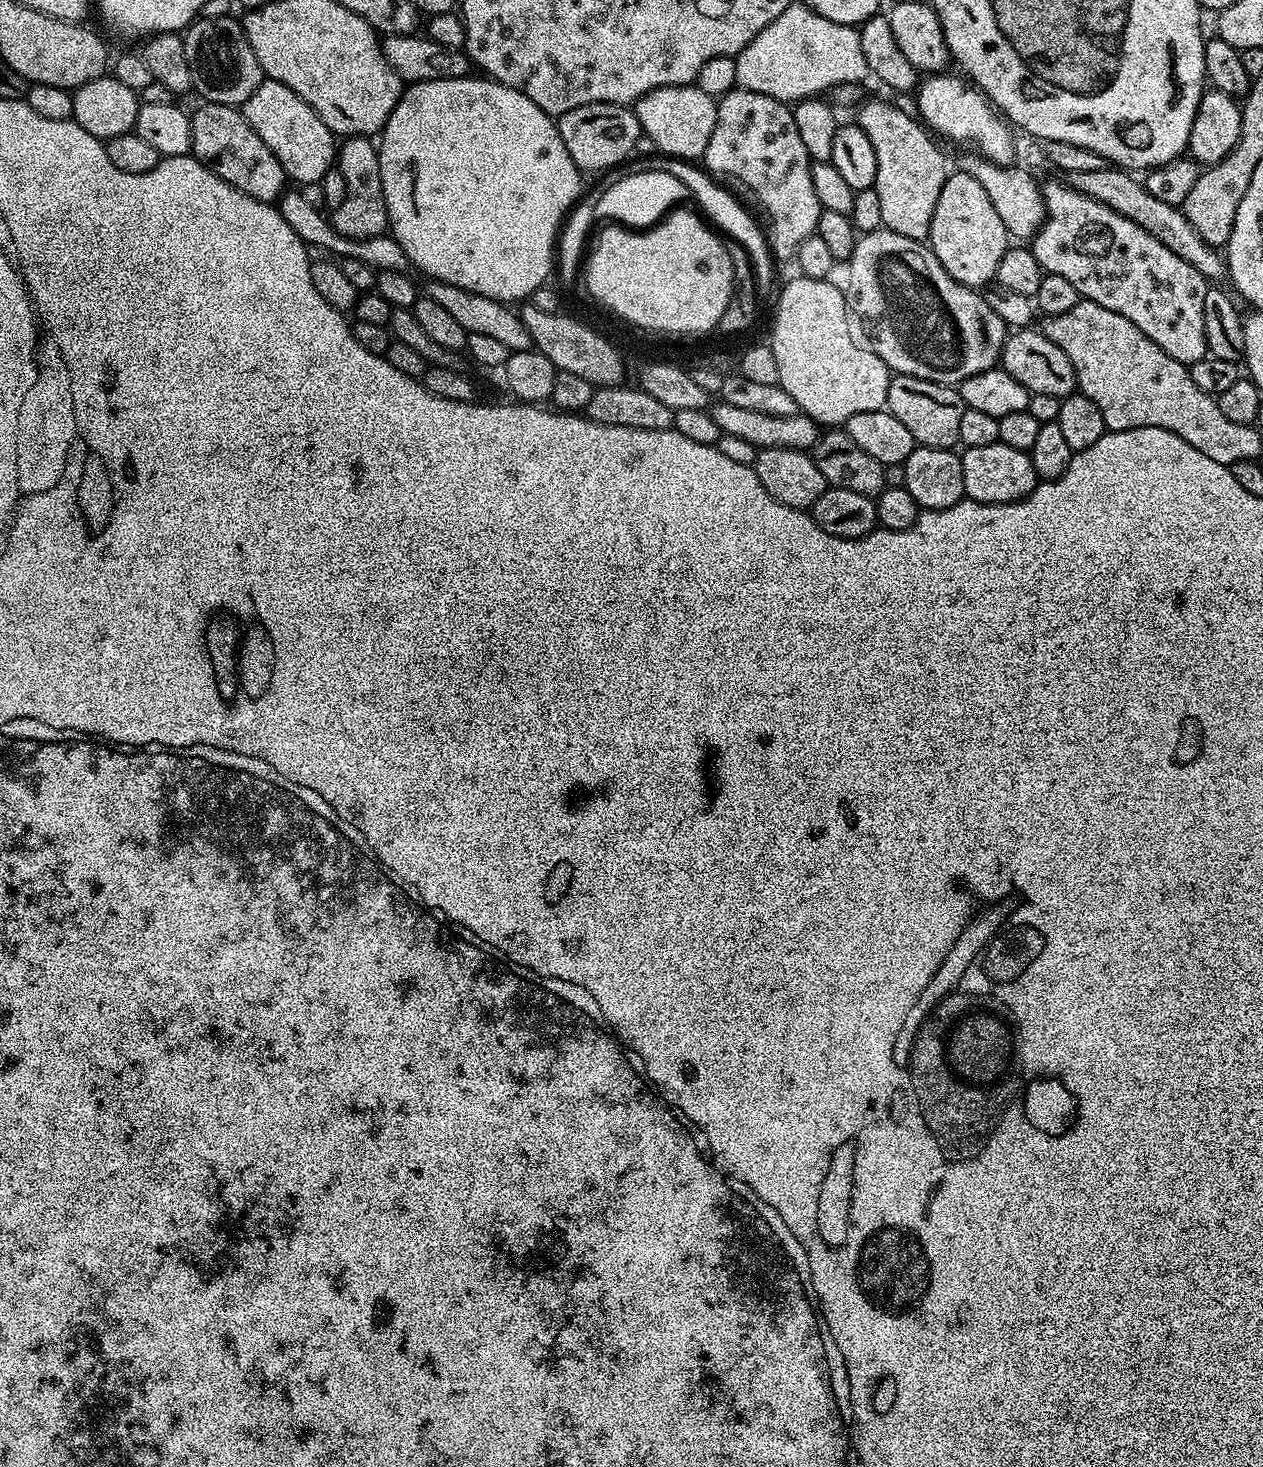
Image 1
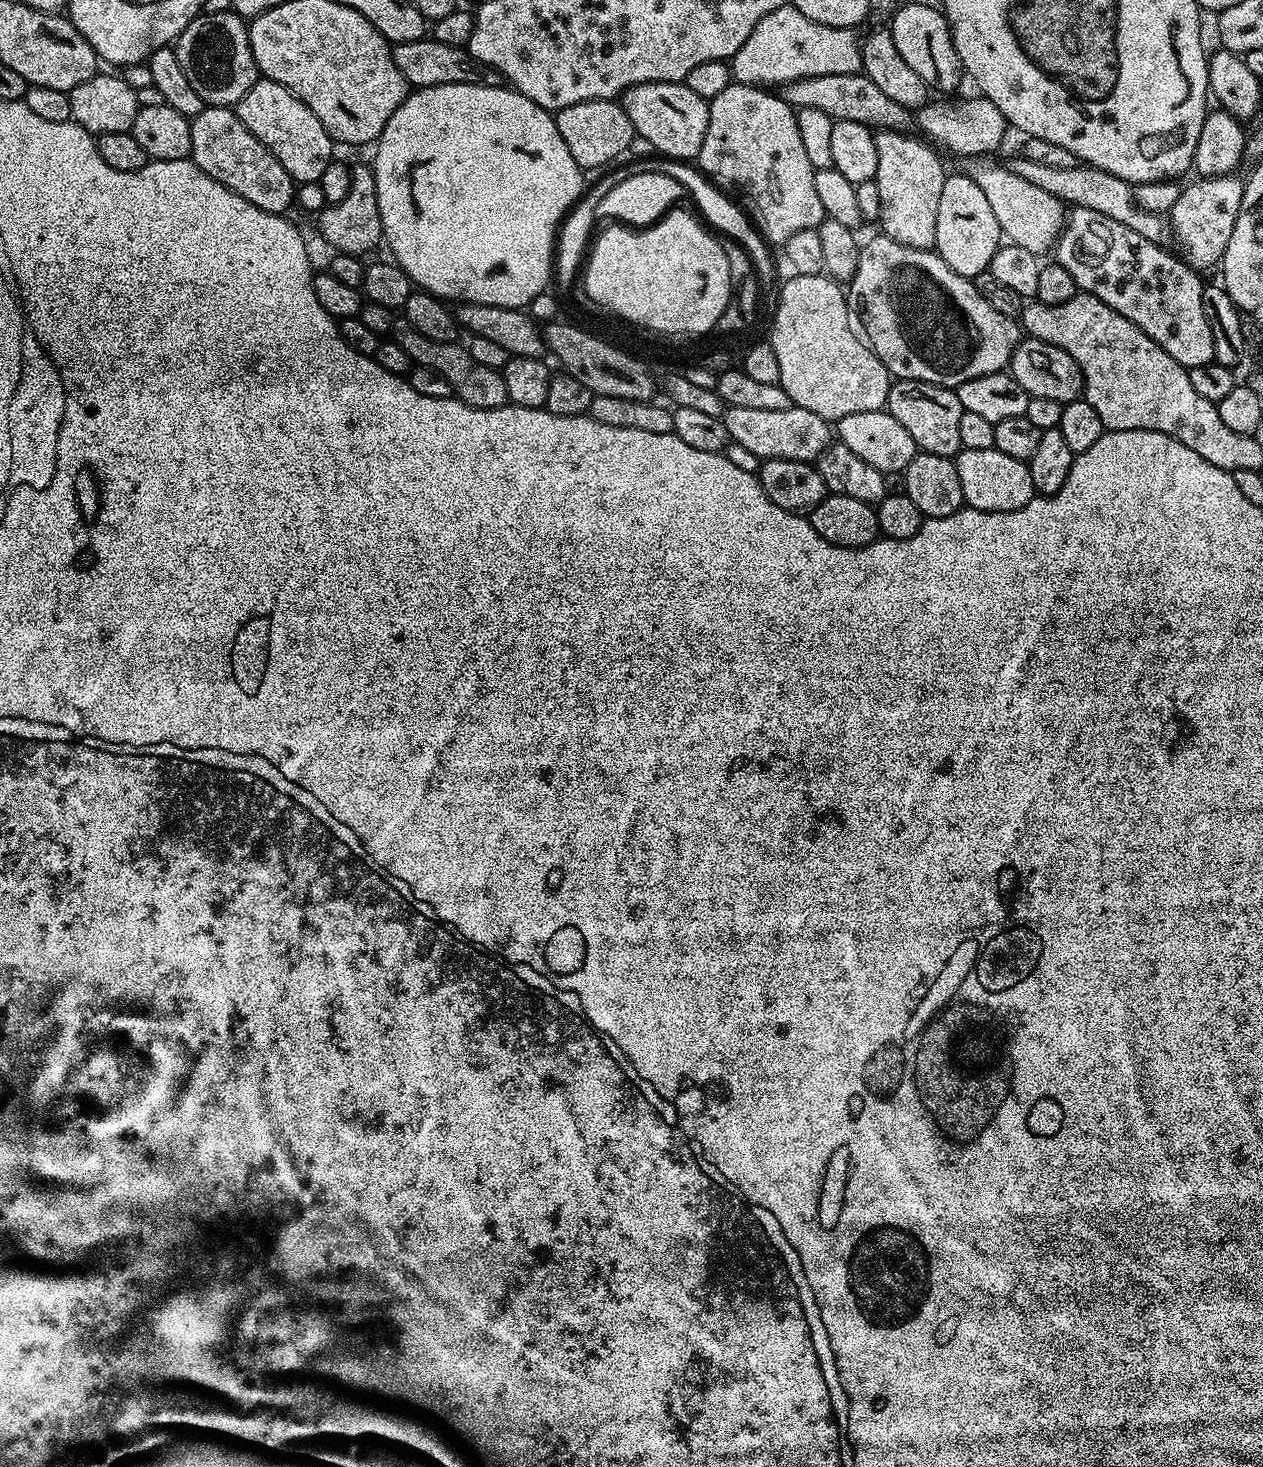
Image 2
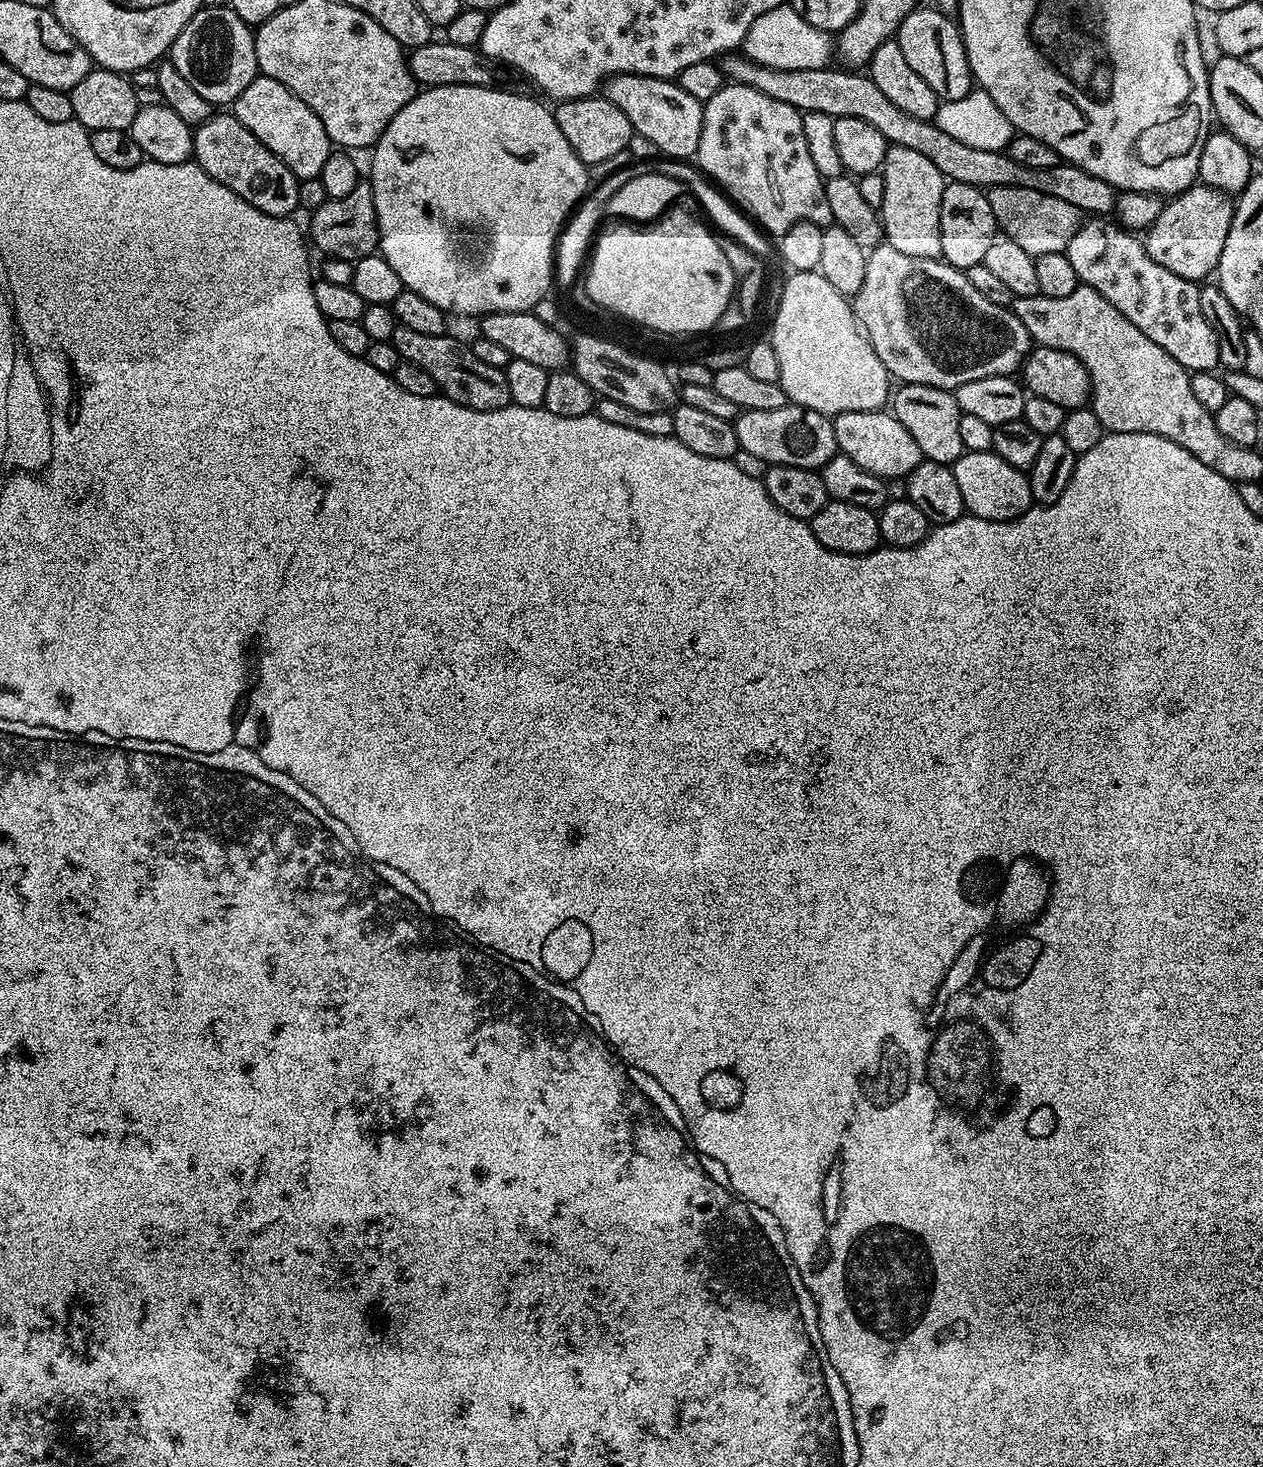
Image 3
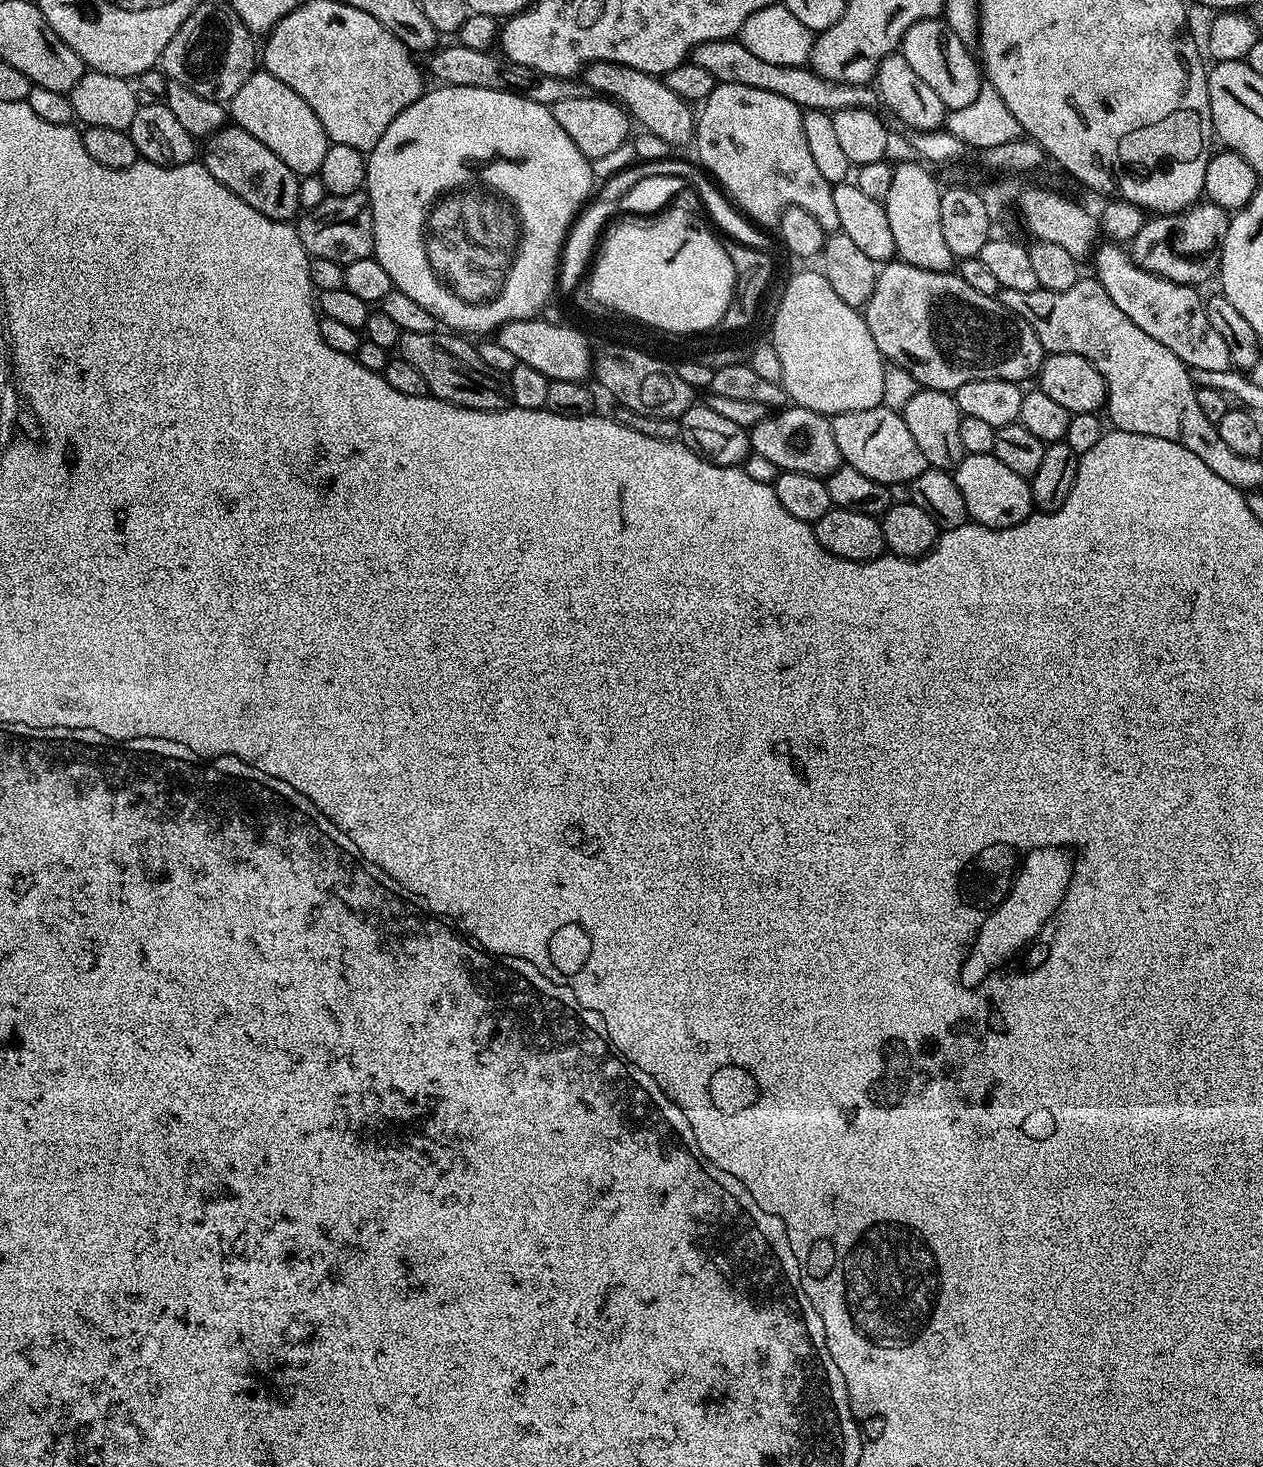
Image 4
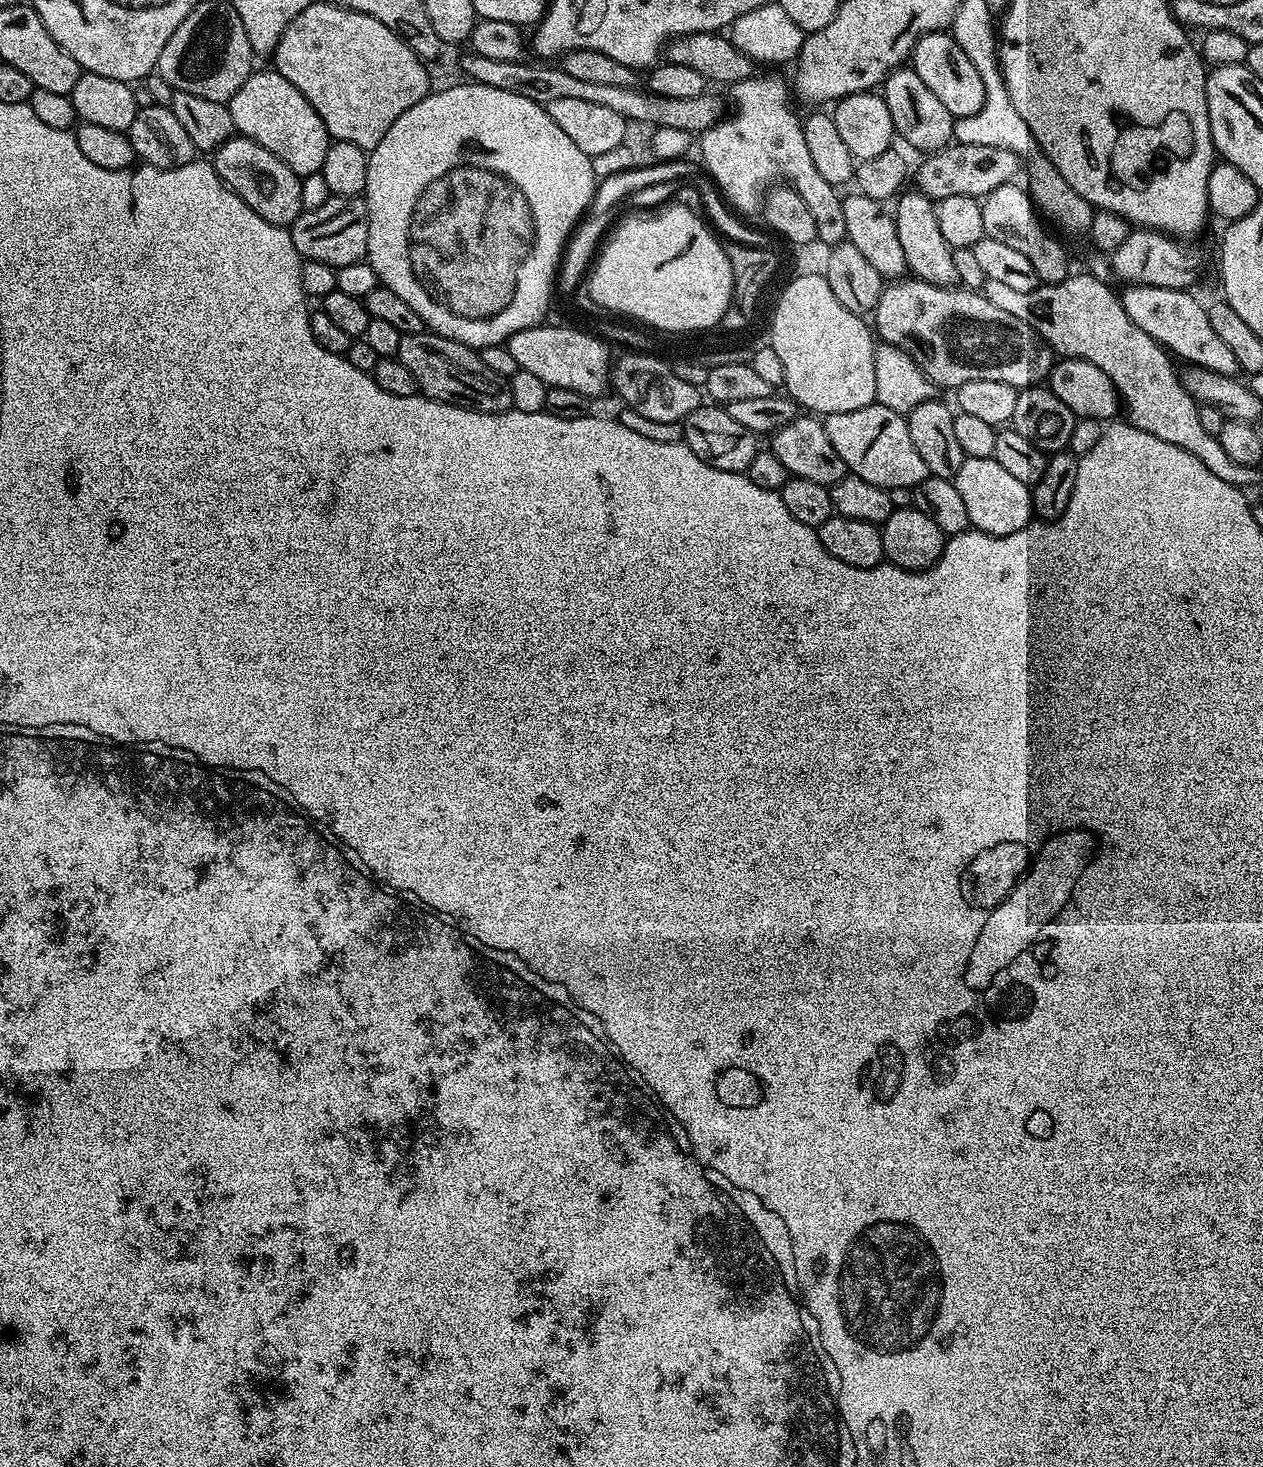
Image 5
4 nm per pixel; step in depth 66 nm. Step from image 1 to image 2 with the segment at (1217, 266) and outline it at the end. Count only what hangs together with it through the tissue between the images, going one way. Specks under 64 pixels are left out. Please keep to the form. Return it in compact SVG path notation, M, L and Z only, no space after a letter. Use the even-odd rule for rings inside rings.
M1016 154L1012 161L1007 161L1006 167L1009 172L1018 174L1020 178L1030 182L1031 185L1038 186L1041 190L1046 190L1066 206L1106 214L1106 218L1114 218L1114 222L1122 222L1122 226L1130 226L1134 234L1142 234L1142 238L1161 246L1167 245L1172 240L1169 217L1159 216L1150 210L1142 210L1142 206L1134 202L1132 185L1106 170L1091 168L1083 162L1077 162L1069 167L1046 166L1039 162L1030 162L1022 154Z

